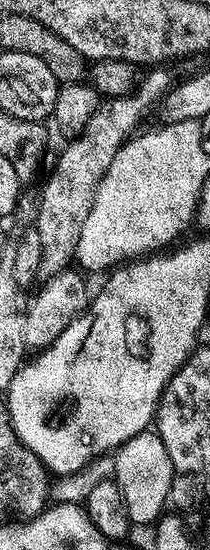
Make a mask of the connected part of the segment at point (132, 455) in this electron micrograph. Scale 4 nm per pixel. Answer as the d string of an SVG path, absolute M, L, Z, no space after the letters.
M155 431L135 435L116 450L114 457L117 458L113 461L112 476L115 478L115 484L121 488L130 526L152 526L166 512L173 482L171 455L167 455L167 447L162 443L161 436Z

